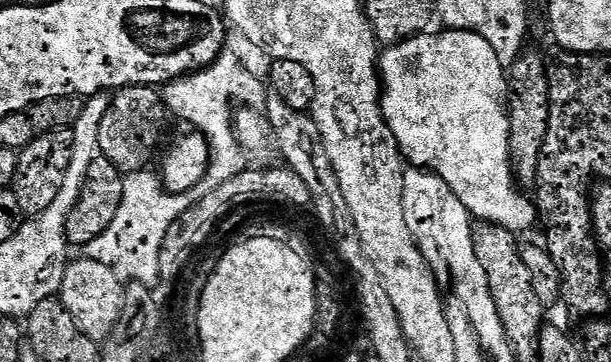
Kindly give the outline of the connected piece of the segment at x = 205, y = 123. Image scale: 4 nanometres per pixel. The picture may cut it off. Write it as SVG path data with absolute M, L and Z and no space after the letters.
M223 51L208 68L164 85L162 94L167 112L173 118L176 116L190 123L190 127L206 139L210 160L203 179L187 192L171 194L163 186L163 180L150 169L127 174L122 180L124 193L116 218L108 225L104 235L82 247L83 258L106 265L123 281L142 283L149 287L159 282L160 251L172 223L184 211L193 209L204 195L210 194L221 183L226 183L248 167L247 154L236 138L231 101L240 102L238 104L243 108L262 111L267 108L269 92L263 78L261 81L246 69L236 54Z

